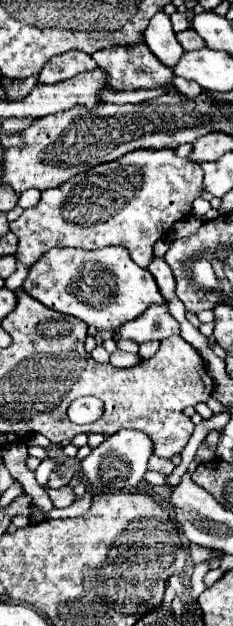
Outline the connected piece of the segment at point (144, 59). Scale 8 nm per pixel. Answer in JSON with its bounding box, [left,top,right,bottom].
[92,44,184,96]

